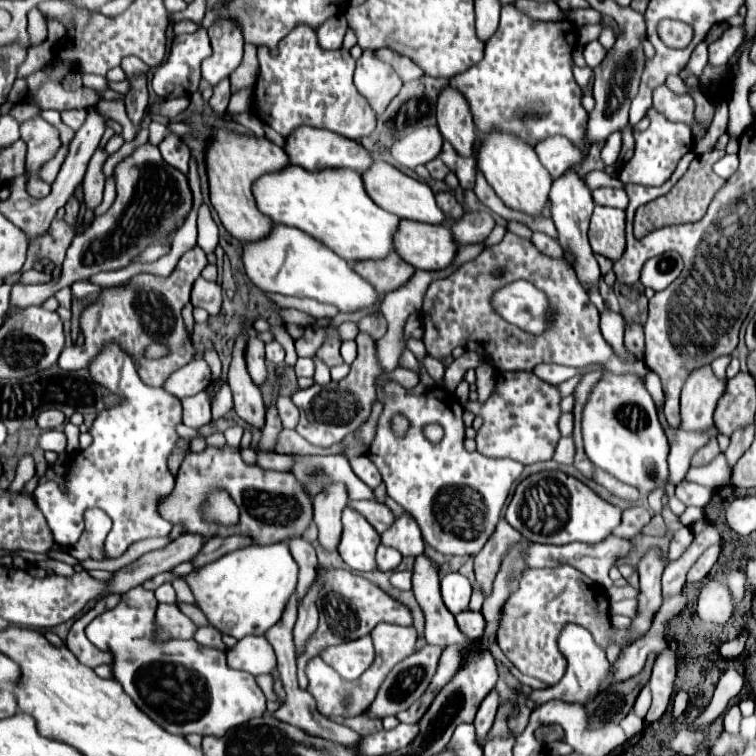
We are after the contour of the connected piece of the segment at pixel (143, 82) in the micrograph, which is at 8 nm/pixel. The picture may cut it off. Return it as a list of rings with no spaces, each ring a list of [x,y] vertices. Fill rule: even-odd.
[[[135,77],[131,79],[131,91],[125,97],[125,107],[127,107],[127,115],[131,119],[131,123],[141,129],[141,121],[143,115],[147,111],[147,79],[145,77]]]

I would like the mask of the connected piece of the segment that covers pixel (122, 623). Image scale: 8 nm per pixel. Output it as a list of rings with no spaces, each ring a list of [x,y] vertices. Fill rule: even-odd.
[[[135,587],[133,591],[127,591],[123,597],[121,597],[121,603],[105,613],[101,613],[99,617],[95,617],[89,625],[87,625],[87,637],[91,639],[91,643],[95,643],[95,647],[103,649],[103,651],[111,651],[115,661],[113,661],[113,677],[123,685],[125,693],[133,699],[133,703],[145,711],[145,715],[149,715],[155,723],[159,723],[163,729],[175,733],[175,735],[189,735],[189,733],[199,733],[199,735],[225,735],[225,731],[229,731],[229,727],[235,727],[235,725],[241,725],[243,721],[249,721],[253,717],[261,717],[265,713],[265,695],[263,691],[259,689],[257,681],[253,675],[245,673],[245,671],[235,671],[227,665],[227,657],[225,657],[225,651],[219,651],[219,649],[211,649],[211,647],[203,647],[199,645],[195,639],[189,639],[189,641],[177,641],[177,639],[171,639],[171,641],[165,641],[165,643],[153,643],[153,615],[155,615],[155,609],[157,609],[157,599],[153,595],[153,591],[145,591],[143,587]]]

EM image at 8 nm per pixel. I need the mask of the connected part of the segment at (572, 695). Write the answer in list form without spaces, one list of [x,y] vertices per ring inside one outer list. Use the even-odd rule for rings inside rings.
[[[565,625],[559,633],[559,651],[563,653],[563,657],[567,659],[567,673],[561,679],[561,683],[535,693],[533,697],[557,697],[563,701],[575,701],[575,703],[585,703],[585,699],[589,695],[593,695],[599,685],[601,679],[605,679],[605,671],[609,671],[609,661],[607,655],[601,647],[597,647],[593,635],[579,625]]]

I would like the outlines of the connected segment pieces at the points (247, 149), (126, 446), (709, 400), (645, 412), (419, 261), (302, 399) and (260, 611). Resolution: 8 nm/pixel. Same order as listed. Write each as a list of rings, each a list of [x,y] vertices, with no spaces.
[[[225,129],[215,131],[213,143],[207,149],[207,173],[209,173],[209,191],[211,205],[215,207],[223,227],[241,243],[253,243],[265,239],[273,221],[257,209],[253,197],[253,183],[267,173],[277,173],[289,165],[289,157],[281,147],[271,143],[269,139],[259,139],[251,135],[237,135]]]
[[[105,345],[103,355],[99,355],[95,359],[95,363],[91,363],[89,373],[97,383],[107,387],[111,393],[119,395],[121,403],[101,411],[95,417],[93,427],[91,427],[93,441],[87,449],[81,449],[81,451],[75,451],[69,455],[65,475],[63,475],[63,485],[59,485],[59,481],[55,481],[55,479],[41,481],[41,483],[37,483],[33,497],[35,497],[35,505],[47,519],[47,525],[53,533],[55,543],[63,549],[71,549],[79,541],[79,535],[85,529],[83,513],[93,507],[103,509],[113,521],[113,527],[105,540],[105,553],[107,557],[119,557],[127,551],[127,547],[131,543],[135,543],[139,539],[165,537],[171,533],[171,523],[159,515],[159,503],[163,497],[167,497],[175,489],[175,475],[171,473],[167,461],[169,461],[169,455],[177,449],[177,443],[181,439],[177,435],[175,427],[183,423],[183,407],[181,407],[181,401],[177,397],[169,395],[167,391],[145,385],[139,379],[133,361],[117,345]]]
[[[711,367],[695,371],[681,393],[681,431],[709,431],[713,427],[713,411],[725,383],[719,381]]]
[[[603,371],[601,381],[591,389],[583,407],[581,431],[585,453],[595,467],[607,471],[621,483],[637,487],[643,497],[655,489],[667,487],[669,443],[657,419],[655,403],[639,375],[615,375],[611,371]]]
[[[401,221],[397,229],[397,253],[421,271],[449,269],[457,255],[457,241],[451,229],[425,225],[417,221]]]
[[[367,333],[357,335],[357,359],[351,363],[351,371],[345,379],[333,381],[329,385],[311,385],[299,389],[291,399],[301,413],[297,423],[297,433],[317,447],[331,447],[343,441],[351,431],[355,431],[371,413],[371,403],[377,397],[375,379],[381,375],[381,367],[375,359],[375,341]]]
[[[287,543],[255,545],[225,553],[217,561],[201,567],[197,575],[185,575],[197,607],[205,613],[209,623],[225,635],[243,639],[249,635],[263,635],[273,627],[291,599],[299,577],[299,565],[293,561]]]

